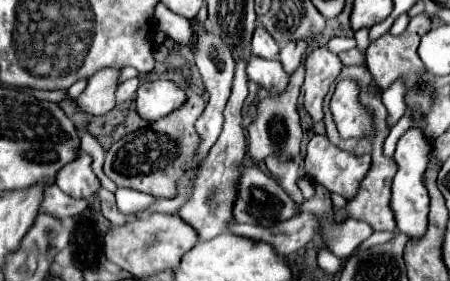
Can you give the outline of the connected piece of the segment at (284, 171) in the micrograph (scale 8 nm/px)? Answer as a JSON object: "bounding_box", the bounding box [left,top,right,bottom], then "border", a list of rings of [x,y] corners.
{"bounding_box":[265,157,305,207],"border":[[[269,157],[269,161],[265,161],[267,169],[271,175],[275,175],[281,183],[281,187],[285,189],[285,193],[289,193],[289,197],[297,203],[297,207],[305,201],[301,189],[297,187],[299,181],[299,163],[297,161],[279,161],[277,157]]]}

